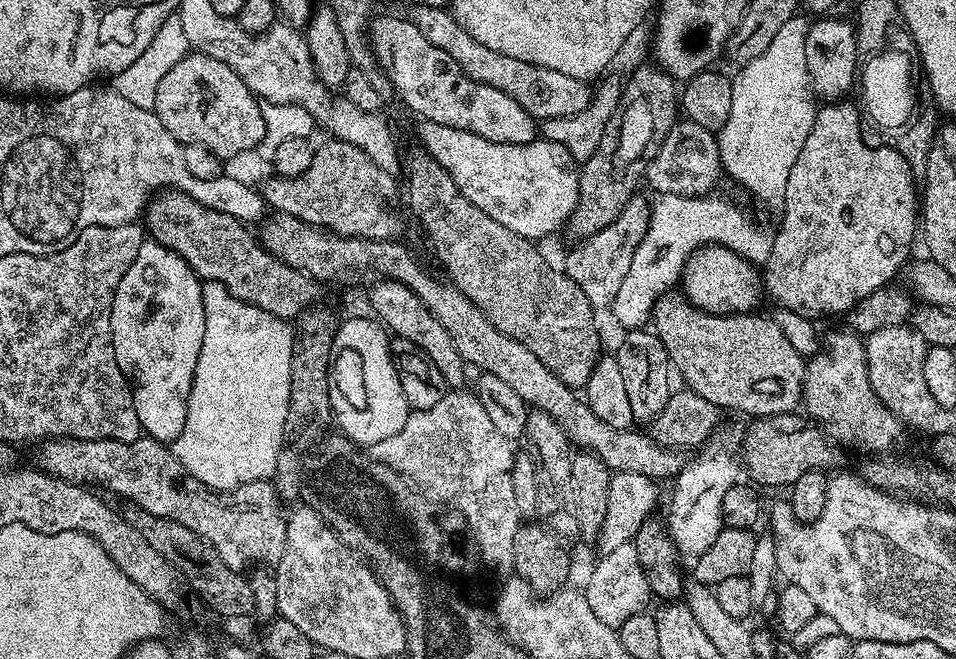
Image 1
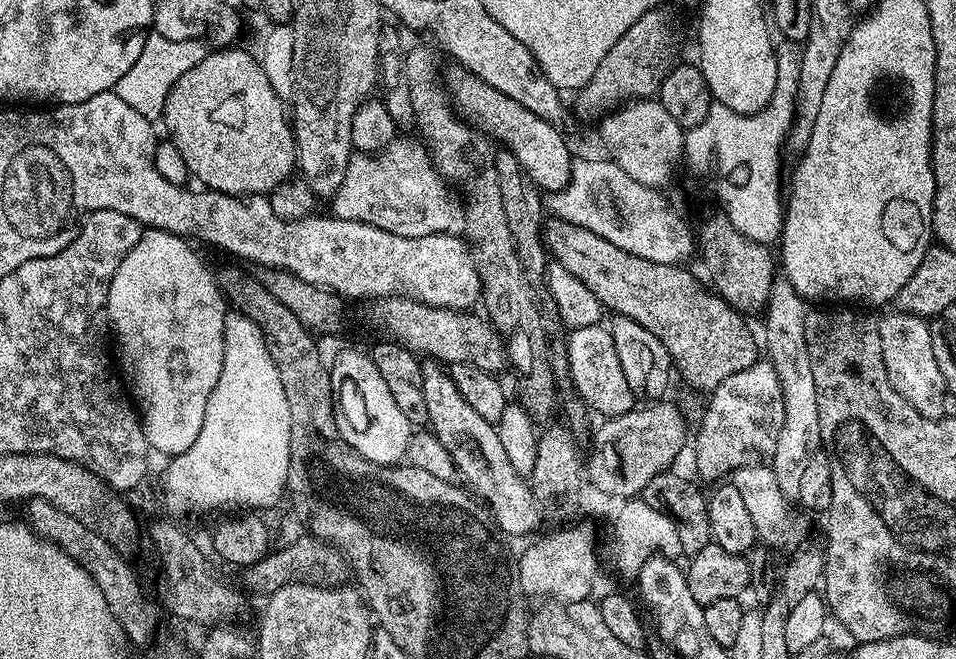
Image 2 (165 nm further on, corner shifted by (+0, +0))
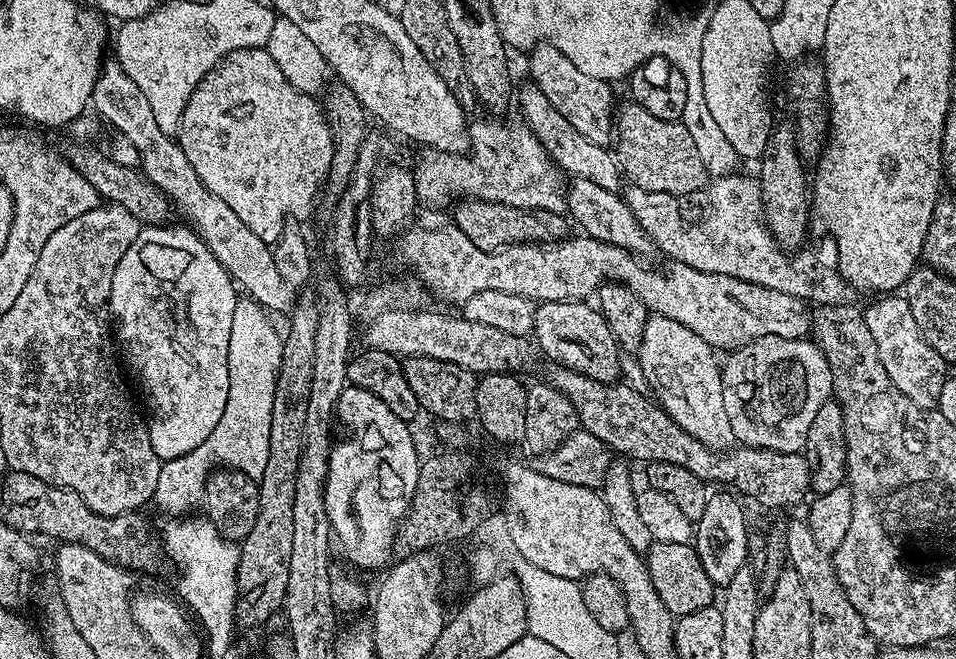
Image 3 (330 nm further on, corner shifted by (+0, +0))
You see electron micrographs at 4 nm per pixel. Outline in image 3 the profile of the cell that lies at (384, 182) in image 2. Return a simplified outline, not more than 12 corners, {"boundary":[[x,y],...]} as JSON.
{"boundary":[[519,119],[467,154],[425,151],[428,208],[485,200],[560,212],[566,188]]}

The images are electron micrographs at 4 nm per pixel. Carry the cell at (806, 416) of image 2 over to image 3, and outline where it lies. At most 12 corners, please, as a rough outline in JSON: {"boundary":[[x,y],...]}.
{"boundary":[[791,127],[758,167],[764,220],[781,248],[810,224],[810,176]]}

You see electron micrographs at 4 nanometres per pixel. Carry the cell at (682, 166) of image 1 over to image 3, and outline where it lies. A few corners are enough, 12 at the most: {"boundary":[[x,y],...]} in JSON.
{"boundary":[[541,42],[531,83],[582,138],[614,136],[613,85]]}

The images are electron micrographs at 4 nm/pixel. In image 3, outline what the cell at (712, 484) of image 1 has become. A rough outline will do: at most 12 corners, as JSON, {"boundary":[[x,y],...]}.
{"boundary":[[758,338],[723,361],[745,448],[800,452],[832,396],[811,339]]}

